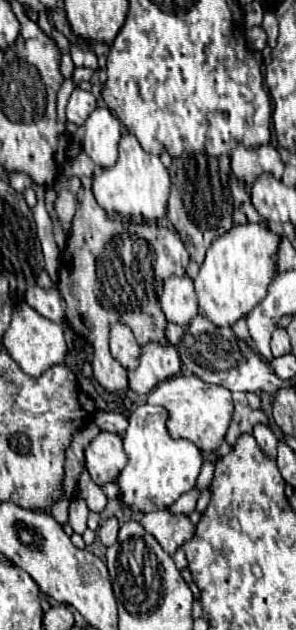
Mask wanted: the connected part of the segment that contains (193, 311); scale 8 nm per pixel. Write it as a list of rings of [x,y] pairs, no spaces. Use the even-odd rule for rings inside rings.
[[[190,277],[166,279],[160,305],[170,323],[186,327],[198,315],[198,303],[192,279]]]

